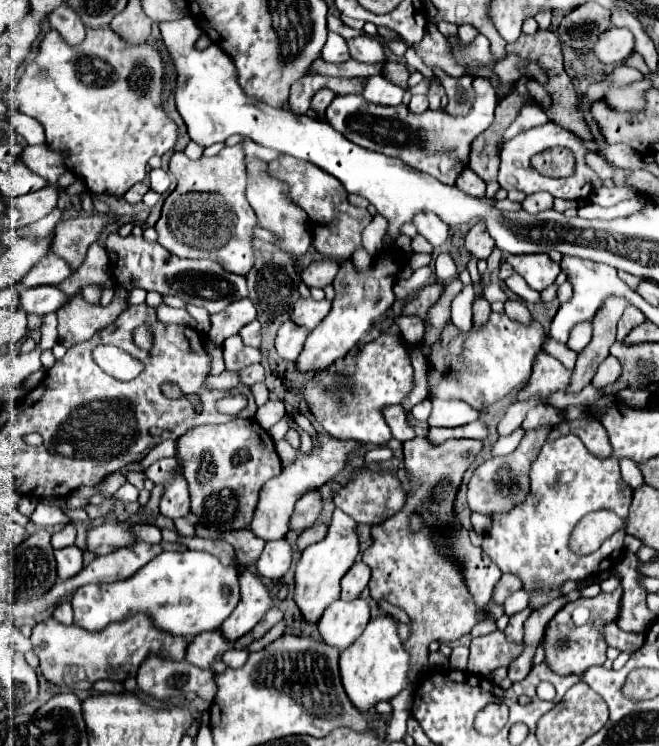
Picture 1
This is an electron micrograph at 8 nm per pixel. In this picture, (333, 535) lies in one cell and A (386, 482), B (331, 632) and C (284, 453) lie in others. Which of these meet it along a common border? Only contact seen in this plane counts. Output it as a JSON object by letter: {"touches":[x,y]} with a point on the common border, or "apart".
{"A":{"touches":[347,514]},"B":{"touches":[326,607]},"C":"apart"}

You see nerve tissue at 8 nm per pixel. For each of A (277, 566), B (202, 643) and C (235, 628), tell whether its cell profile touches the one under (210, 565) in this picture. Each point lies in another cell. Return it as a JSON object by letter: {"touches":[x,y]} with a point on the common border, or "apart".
{"A":"apart","B":{"touches":[204,631]},"C":{"touches":[237,598]}}

